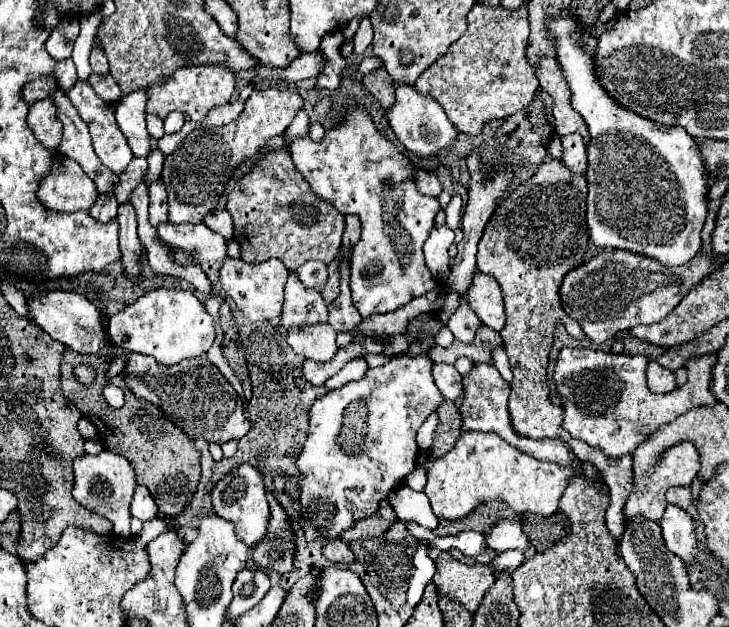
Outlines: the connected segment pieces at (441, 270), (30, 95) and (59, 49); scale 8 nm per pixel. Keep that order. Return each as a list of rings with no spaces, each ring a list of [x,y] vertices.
[[[434,226],[430,232],[430,238],[424,244],[424,256],[426,264],[438,284],[444,284],[448,280],[448,248],[454,242],[454,232],[448,226]]]
[[[50,78],[32,80],[32,82],[28,82],[28,84],[22,88],[22,98],[24,98],[24,102],[30,106],[30,104],[34,104],[36,100],[48,98],[52,90],[56,90],[56,82],[54,82],[54,80],[50,80]]]
[[[62,18],[60,24],[50,32],[52,36],[46,40],[46,50],[54,56],[54,58],[70,58],[72,54],[72,46],[74,46],[74,38],[78,36],[80,24],[74,18]]]

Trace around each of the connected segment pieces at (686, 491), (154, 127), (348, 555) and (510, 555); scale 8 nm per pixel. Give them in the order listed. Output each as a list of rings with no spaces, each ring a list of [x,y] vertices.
[[[690,486],[670,488],[668,494],[666,494],[666,498],[668,498],[668,504],[676,504],[676,506],[680,506],[680,508],[688,508],[688,506],[692,504],[692,500],[694,500]]]
[[[148,116],[148,132],[150,132],[150,136],[152,138],[162,138],[164,136],[164,124],[162,124],[162,118],[158,118],[158,116]]]
[[[336,538],[324,546],[324,556],[334,564],[354,564],[354,554],[348,548],[348,542],[342,542],[342,538]]]
[[[506,550],[502,554],[496,554],[496,558],[490,562],[490,568],[500,574],[506,570],[516,570],[524,562],[524,554],[520,550]]]

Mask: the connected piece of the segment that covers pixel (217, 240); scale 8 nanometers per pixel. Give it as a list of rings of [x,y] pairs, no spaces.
[[[160,224],[158,234],[170,246],[182,246],[190,254],[198,254],[198,264],[206,272],[210,284],[218,288],[218,270],[228,256],[226,240],[206,224]]]

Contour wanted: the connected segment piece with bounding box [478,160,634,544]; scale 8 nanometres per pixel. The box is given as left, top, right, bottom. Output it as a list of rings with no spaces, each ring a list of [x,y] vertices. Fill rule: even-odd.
[[[550,160],[538,166],[534,176],[504,198],[496,212],[492,214],[486,230],[478,242],[478,270],[490,274],[498,280],[506,306],[506,326],[500,330],[504,348],[514,372],[512,394],[510,394],[510,418],[518,434],[542,440],[542,438],[562,438],[568,442],[570,450],[584,462],[590,462],[604,476],[610,488],[610,506],[606,512],[606,526],[620,544],[624,532],[624,504],[632,492],[632,456],[622,456],[618,460],[608,458],[598,448],[586,442],[570,438],[570,434],[560,426],[564,410],[552,406],[548,400],[548,354],[552,348],[552,332],[556,322],[566,324],[570,336],[584,338],[582,328],[576,320],[568,318],[560,306],[558,290],[562,278],[578,266],[580,258],[588,246],[586,234],[586,178],[572,176],[570,170],[560,160]]]

